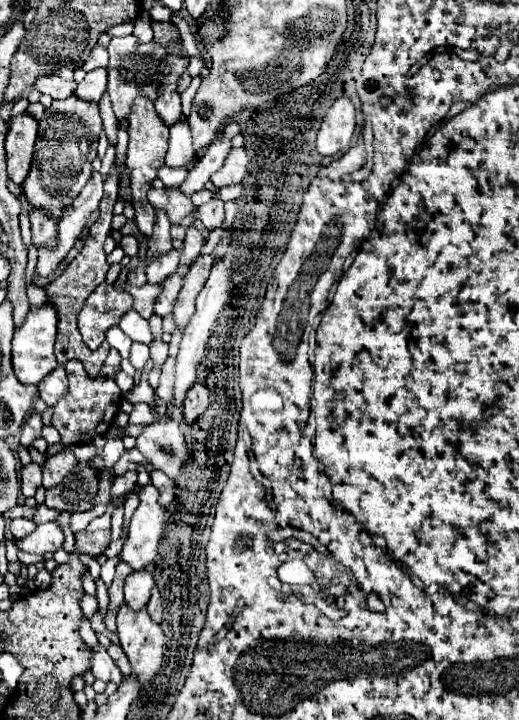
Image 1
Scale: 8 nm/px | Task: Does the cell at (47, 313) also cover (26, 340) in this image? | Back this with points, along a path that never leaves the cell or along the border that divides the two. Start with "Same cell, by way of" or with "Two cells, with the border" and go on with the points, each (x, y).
Same cell, by way of (31, 325)

